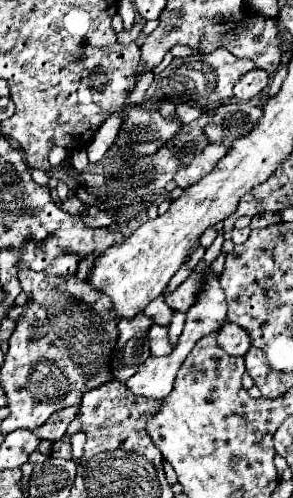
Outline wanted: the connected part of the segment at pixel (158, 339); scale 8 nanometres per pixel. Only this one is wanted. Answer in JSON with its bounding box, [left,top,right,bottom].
[147,324,171,356]

